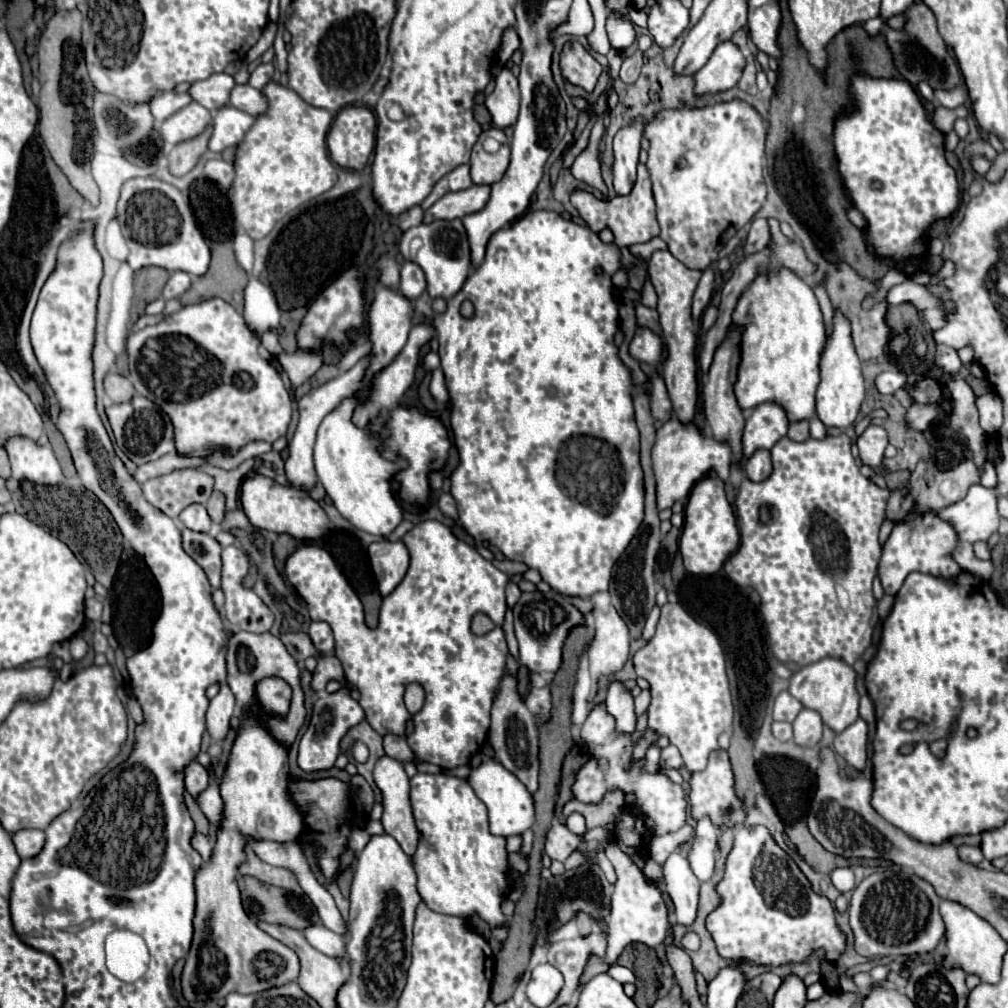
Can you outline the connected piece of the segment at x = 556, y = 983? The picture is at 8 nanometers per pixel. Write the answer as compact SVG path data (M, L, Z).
M549 963L537 965L533 969L531 981L527 985L527 997L537 1007L547 1007L555 1001L559 989L563 987L563 975Z

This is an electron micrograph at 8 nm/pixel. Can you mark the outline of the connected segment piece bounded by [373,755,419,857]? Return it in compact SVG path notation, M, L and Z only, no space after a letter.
M385 755L385 757L381 757L377 761L373 777L375 777L375 783L379 785L379 789L383 793L383 817L381 817L381 823L385 827L385 833L391 835L409 857L413 857L415 851L417 851L417 843L419 843L419 831L417 831L415 817L413 817L411 805L409 805L409 777L403 771L403 763Z

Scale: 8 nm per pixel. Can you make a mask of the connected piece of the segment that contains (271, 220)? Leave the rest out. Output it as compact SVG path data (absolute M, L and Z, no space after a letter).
M269 81L261 93L267 97L267 111L255 117L253 127L247 131L245 139L237 145L235 153L235 179L233 179L233 215L235 221L247 231L251 239L261 239L269 235L279 219L289 211L297 209L301 203L329 191L337 181L337 165L327 155L325 137L333 123L333 115L325 109L307 105L293 89Z

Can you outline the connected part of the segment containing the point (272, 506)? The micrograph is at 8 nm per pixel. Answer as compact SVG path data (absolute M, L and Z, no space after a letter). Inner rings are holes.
M255 473L241 483L241 509L245 511L249 523L253 527L273 531L273 533L289 533L295 539L319 539L329 529L329 519L325 511L313 501L307 491L279 485L275 479Z

